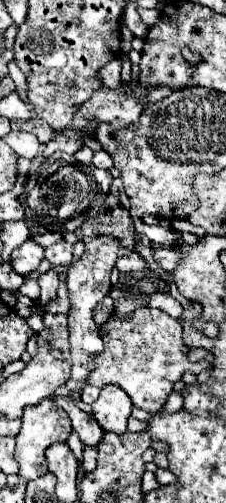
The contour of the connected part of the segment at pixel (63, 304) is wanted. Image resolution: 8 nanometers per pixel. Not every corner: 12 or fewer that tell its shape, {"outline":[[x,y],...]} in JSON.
{"outline":[[60,283],[58,297],[44,305],[50,313],[68,313],[70,299],[66,283]]}

